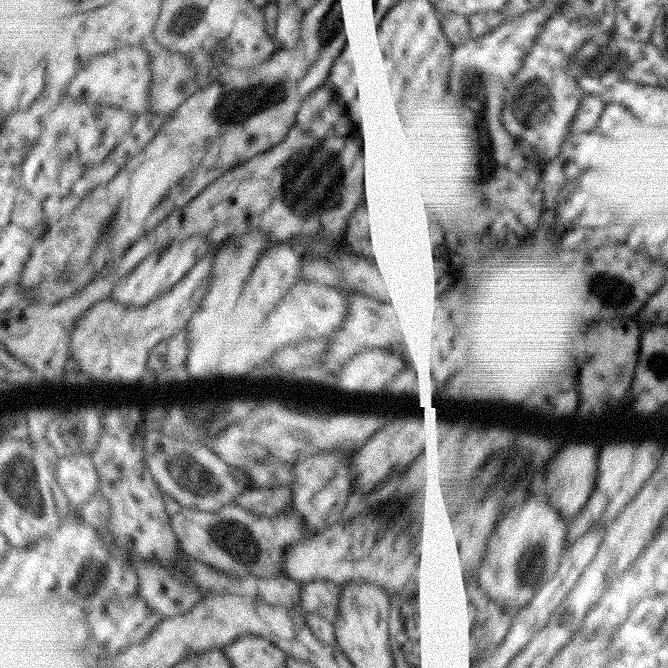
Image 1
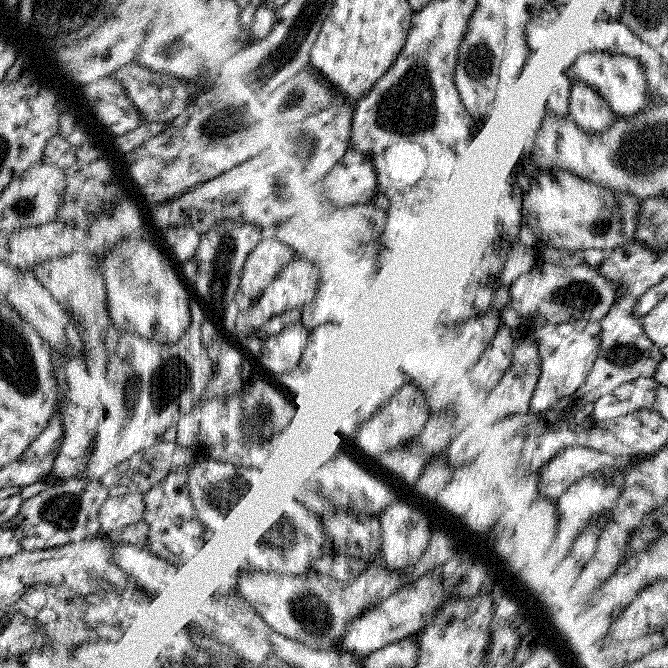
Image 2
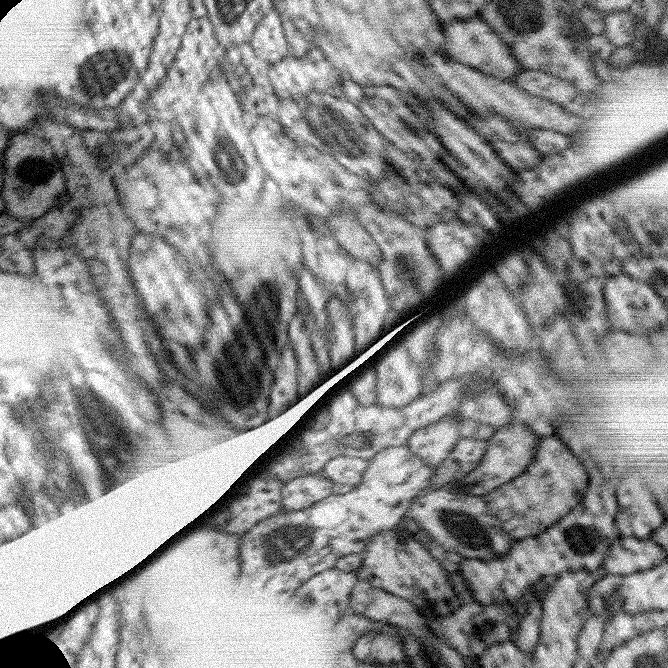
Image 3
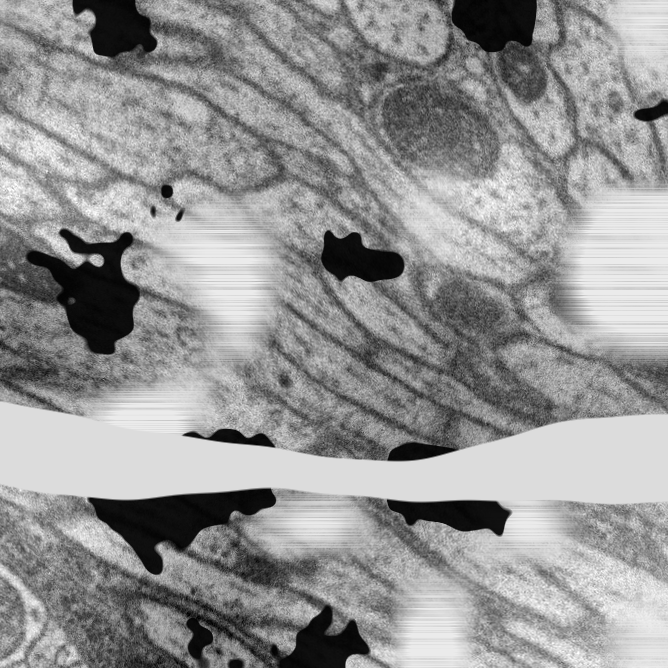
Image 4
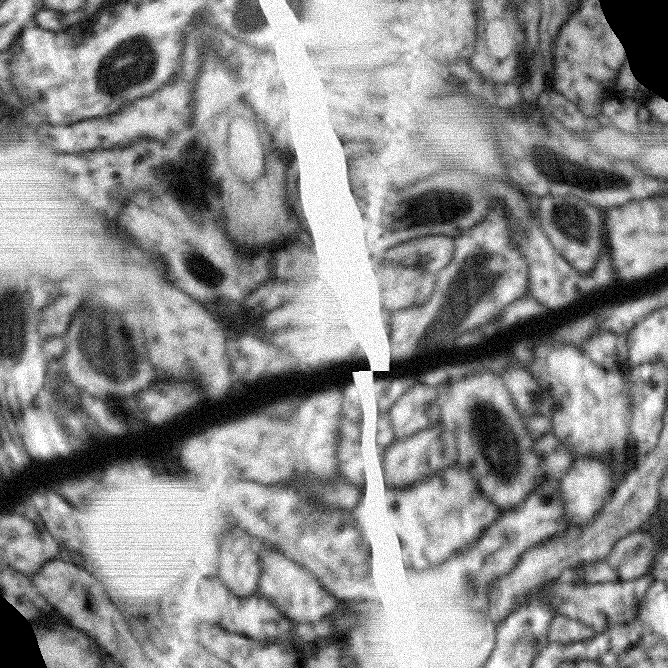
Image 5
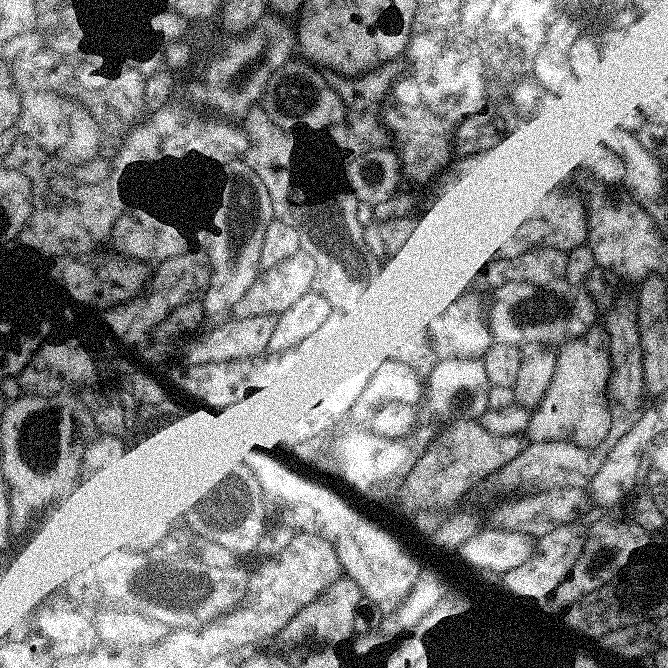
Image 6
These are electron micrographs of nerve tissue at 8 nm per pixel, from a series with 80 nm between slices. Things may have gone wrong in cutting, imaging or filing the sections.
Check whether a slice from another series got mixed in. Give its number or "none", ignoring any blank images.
4

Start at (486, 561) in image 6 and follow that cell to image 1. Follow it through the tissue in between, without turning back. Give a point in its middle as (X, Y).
(574, 475)

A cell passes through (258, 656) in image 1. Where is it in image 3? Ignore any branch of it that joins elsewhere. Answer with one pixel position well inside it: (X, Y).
(474, 44)

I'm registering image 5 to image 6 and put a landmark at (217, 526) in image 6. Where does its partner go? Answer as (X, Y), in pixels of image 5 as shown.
(78, 335)

